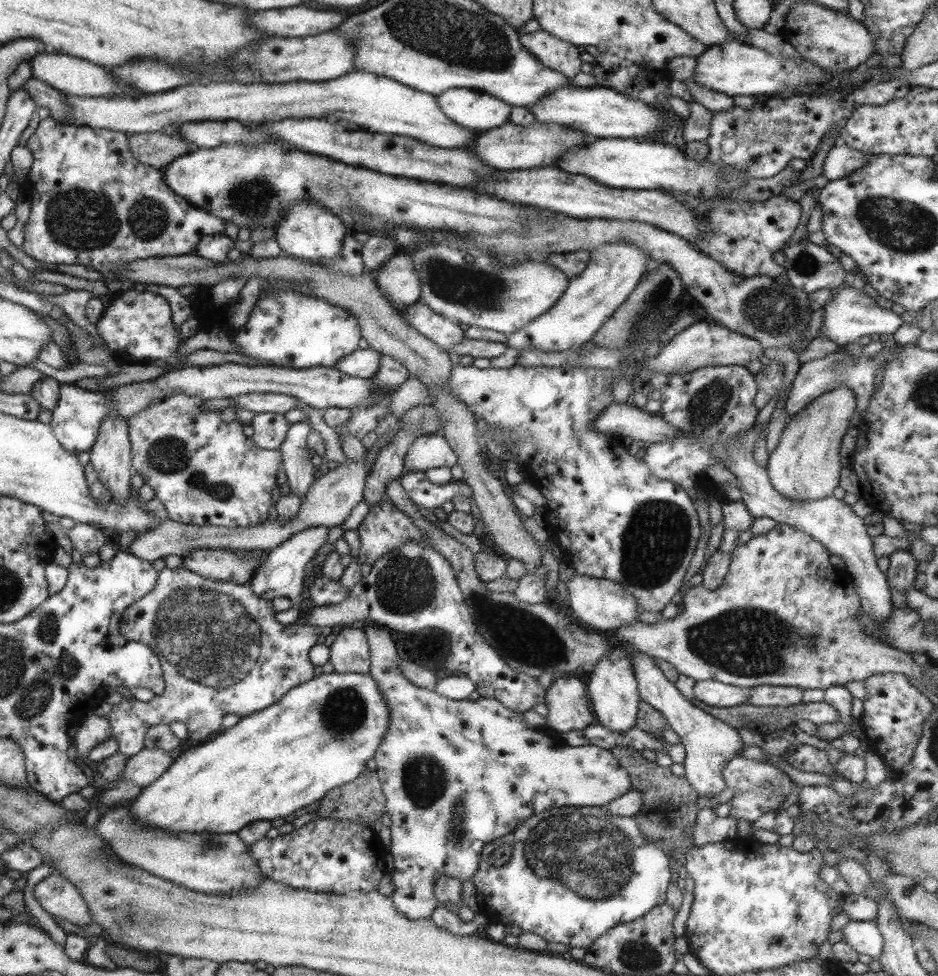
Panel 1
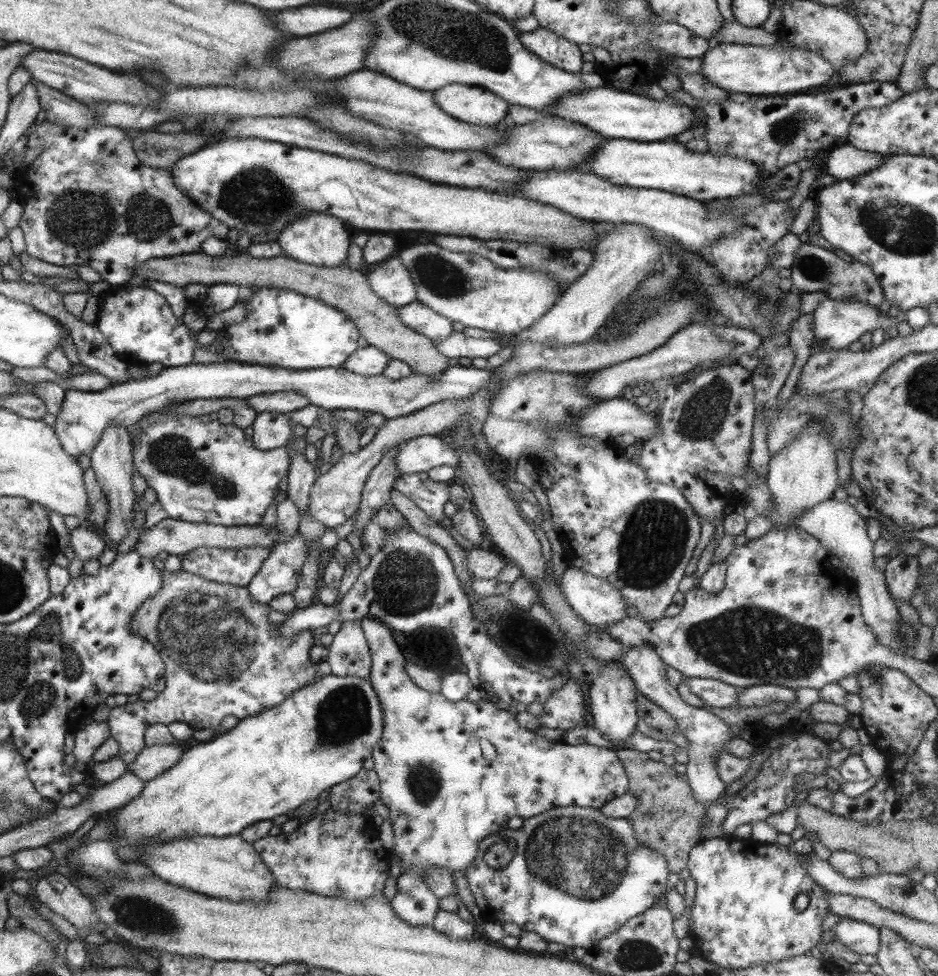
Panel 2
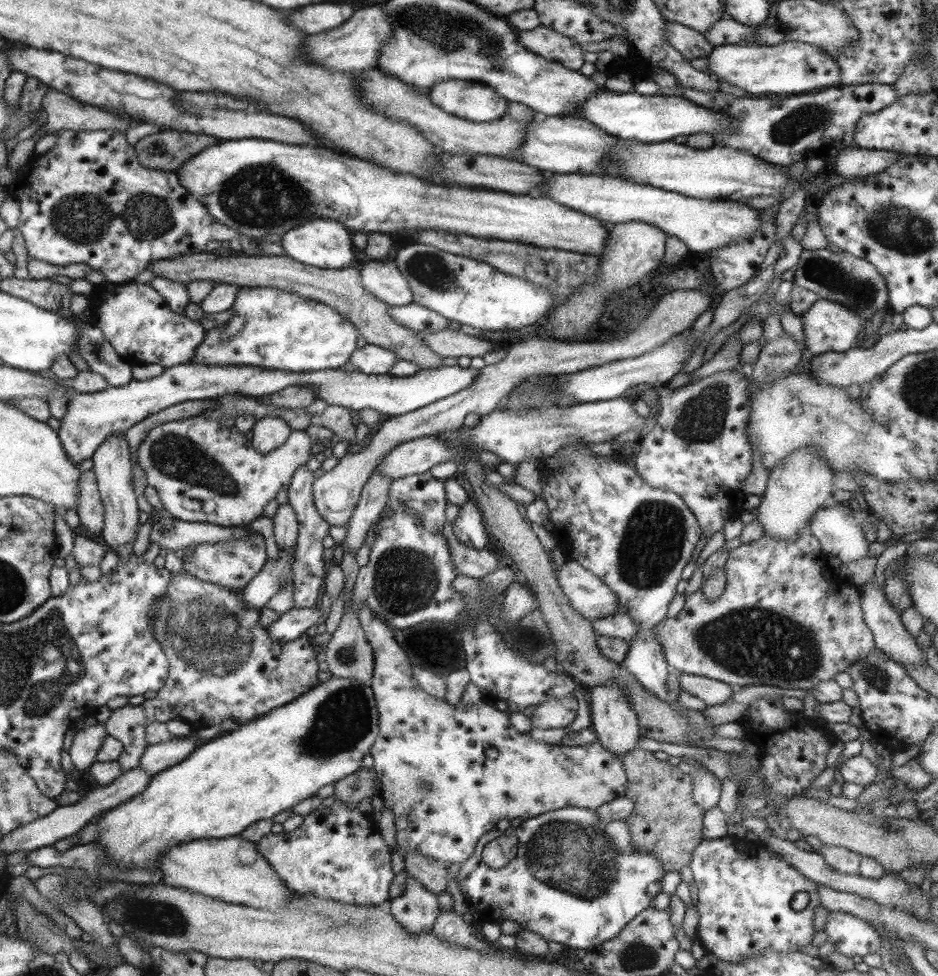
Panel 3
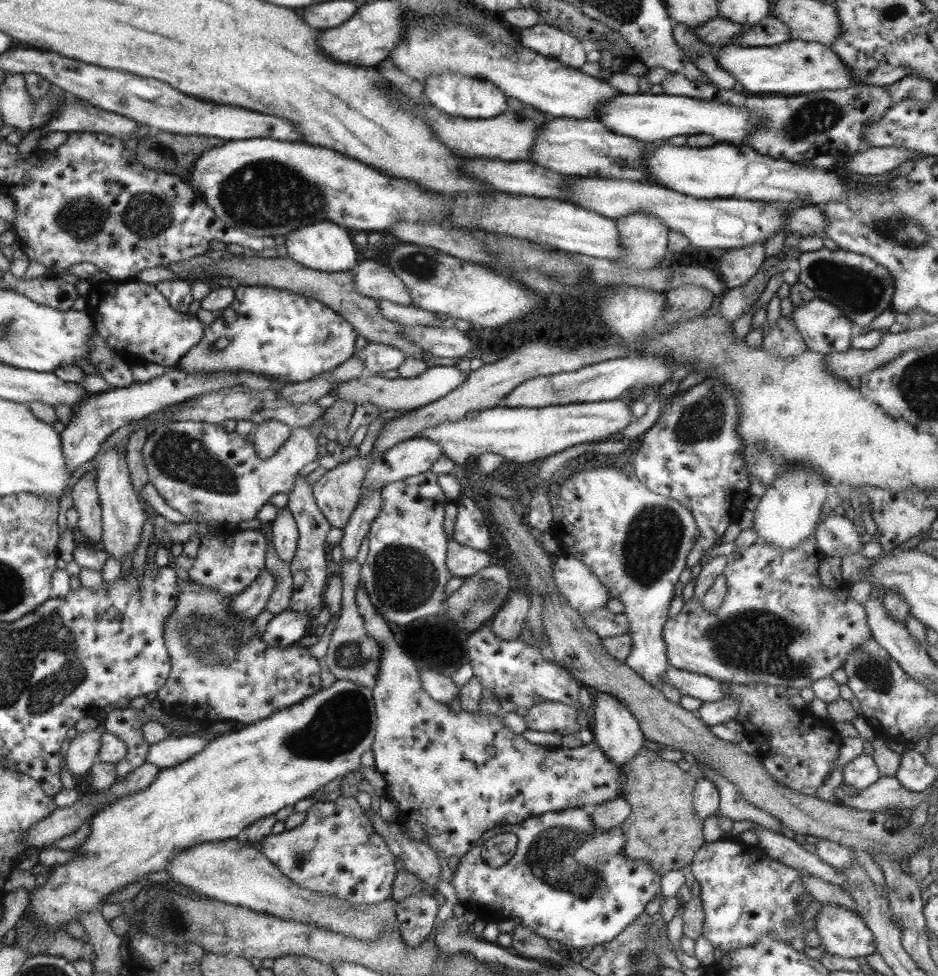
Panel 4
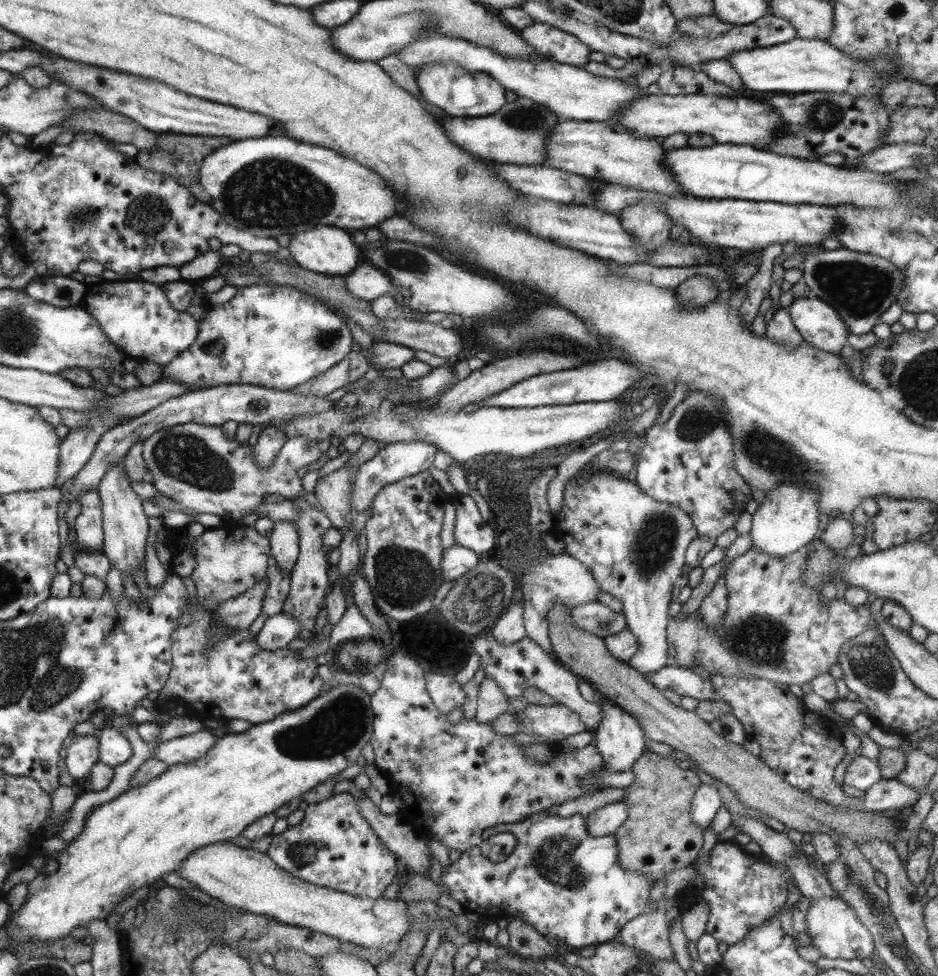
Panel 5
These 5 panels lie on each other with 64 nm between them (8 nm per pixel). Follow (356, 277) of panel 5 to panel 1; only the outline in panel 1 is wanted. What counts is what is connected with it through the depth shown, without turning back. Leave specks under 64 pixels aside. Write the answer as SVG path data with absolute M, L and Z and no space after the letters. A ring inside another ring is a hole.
M395 254L377 272L375 286L393 306L409 306L421 298L421 280L405 254Z

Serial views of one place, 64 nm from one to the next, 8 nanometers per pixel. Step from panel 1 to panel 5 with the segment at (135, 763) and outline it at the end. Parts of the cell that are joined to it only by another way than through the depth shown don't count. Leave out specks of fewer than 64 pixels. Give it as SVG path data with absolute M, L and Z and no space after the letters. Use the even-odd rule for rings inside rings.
M203 726L189 734L189 736L181 736L181 738L173 738L169 742L163 742L161 746L155 748L153 758L159 758L163 762L167 762L169 766L175 764L187 764L193 762L201 756L205 756L205 752L209 752L209 748L215 744L217 736L213 736L209 730L205 730Z

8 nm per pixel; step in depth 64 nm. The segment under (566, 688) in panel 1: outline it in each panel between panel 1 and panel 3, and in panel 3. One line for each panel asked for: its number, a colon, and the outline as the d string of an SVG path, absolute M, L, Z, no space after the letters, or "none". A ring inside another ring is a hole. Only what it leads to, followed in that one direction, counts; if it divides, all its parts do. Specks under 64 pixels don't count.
2: M569 678L565 688L561 688L559 692L551 694L549 700L543 704L543 712L537 718L539 726L545 728L559 728L559 730L571 730L573 726L577 726L577 722L581 720L585 712L585 704L583 704L583 696L579 686ZM575 700L575 706L573 706ZM575 716L575 718L573 718Z
3: M547 700L541 702L533 714L531 714L531 730L541 728L541 730L551 730L551 728L567 728L575 718L575 702L563 708L561 700Z

